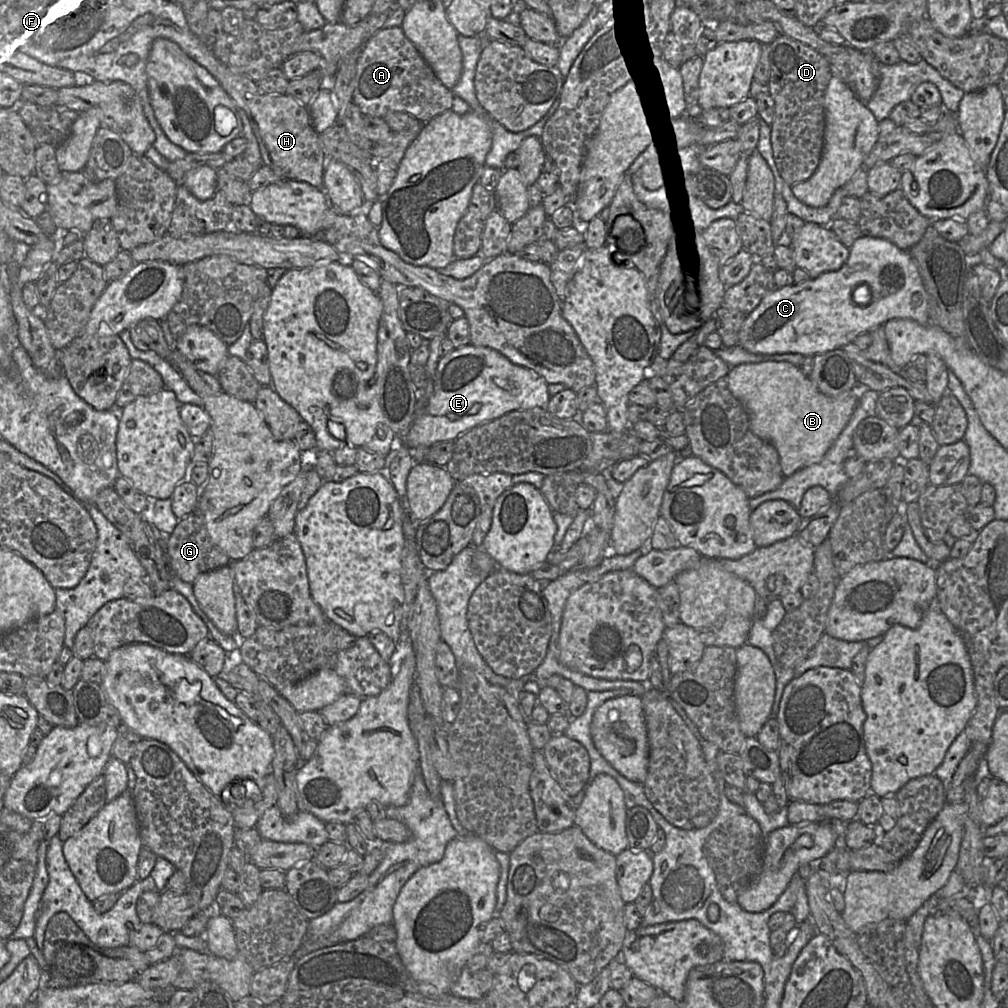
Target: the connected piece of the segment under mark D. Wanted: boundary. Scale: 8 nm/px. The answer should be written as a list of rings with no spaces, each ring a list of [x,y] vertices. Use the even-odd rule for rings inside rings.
[[[782,34],[778,35],[769,47],[770,79],[767,85],[768,93],[775,102],[771,145],[780,176],[792,186],[810,178],[820,163],[826,128],[825,93],[833,74],[828,58],[799,40]]]

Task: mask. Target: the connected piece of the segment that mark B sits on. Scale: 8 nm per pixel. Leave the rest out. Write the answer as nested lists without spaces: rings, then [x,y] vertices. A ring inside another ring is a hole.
[[[786,361],[740,364],[732,367],[726,378],[732,395],[746,410],[754,434],[777,450],[784,478],[823,459],[857,403],[854,390],[838,397],[821,393],[798,366]]]

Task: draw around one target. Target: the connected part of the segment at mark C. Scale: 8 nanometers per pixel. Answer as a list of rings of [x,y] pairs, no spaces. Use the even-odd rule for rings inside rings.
[[[862,235],[853,243],[852,247],[850,248],[849,258],[840,269],[835,271],[824,272],[816,277],[811,277],[798,284],[793,283],[782,287],[775,287],[773,290],[767,293],[762,298],[757,307],[748,315],[748,317],[743,322],[741,329],[739,331],[738,345],[742,346],[744,349],[754,354],[772,355],[772,354],[784,354],[784,353],[796,353],[801,354],[803,356],[814,357],[817,354],[824,354],[831,350],[841,349],[848,343],[853,342],[853,340],[858,335],[865,332],[870,332],[872,329],[877,328],[879,326],[883,326],[887,321],[894,318],[912,319],[922,325],[927,325],[931,323],[928,313],[928,302],[927,302],[926,291],[918,267],[913,258],[911,257],[909,251],[900,249],[889,240]],[[860,285],[869,286],[871,291],[871,298],[869,302],[860,303],[861,298],[857,297],[858,291],[856,291],[856,289]]]

